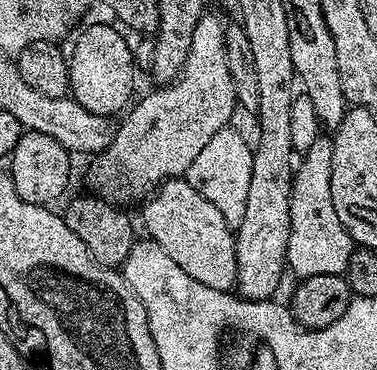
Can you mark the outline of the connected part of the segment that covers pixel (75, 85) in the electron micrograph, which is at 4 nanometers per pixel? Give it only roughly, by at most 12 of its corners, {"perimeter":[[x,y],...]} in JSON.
{"perimeter":[[85,19],[64,46],[64,94],[114,116],[133,79],[120,31]]}

